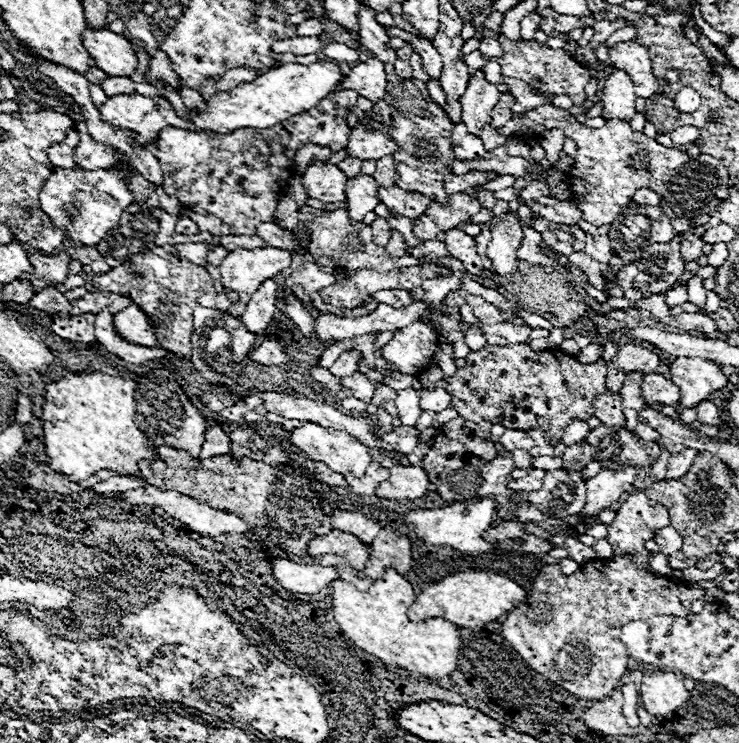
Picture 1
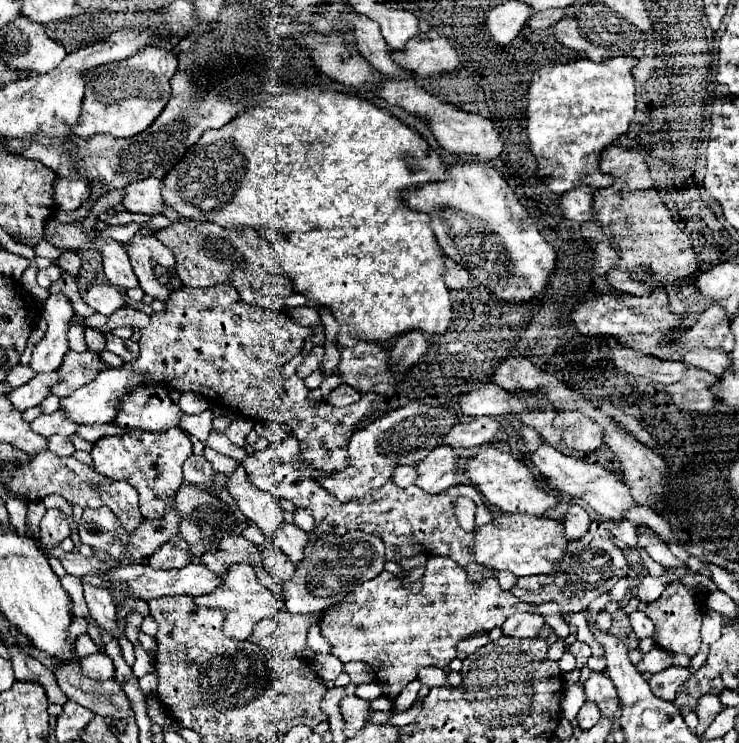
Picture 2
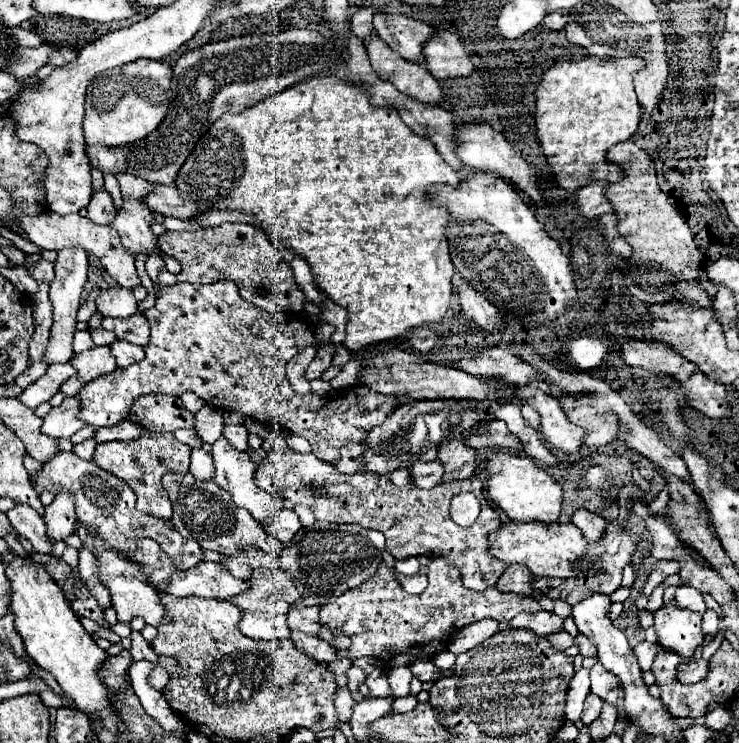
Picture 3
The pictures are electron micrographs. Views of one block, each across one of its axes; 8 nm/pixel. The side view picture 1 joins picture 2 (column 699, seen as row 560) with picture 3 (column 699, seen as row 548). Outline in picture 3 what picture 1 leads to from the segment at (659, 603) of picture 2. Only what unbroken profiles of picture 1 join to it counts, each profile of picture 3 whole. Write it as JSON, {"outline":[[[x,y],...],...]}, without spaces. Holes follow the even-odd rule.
{"outline":[[[674,600],[654,612],[658,644],[680,656],[694,656],[696,648],[704,642],[700,624],[702,614],[682,610]]]}

